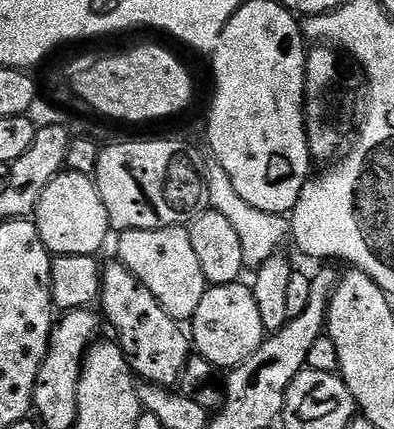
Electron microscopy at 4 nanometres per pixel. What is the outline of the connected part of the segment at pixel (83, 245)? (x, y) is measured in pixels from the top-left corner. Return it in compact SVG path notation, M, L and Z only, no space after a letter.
M58 174L45 188L33 211L33 221L45 248L52 256L98 255L99 249L107 242L107 234L112 233L109 212L105 212L105 200L101 200L101 192L95 186L94 177L86 174Z

